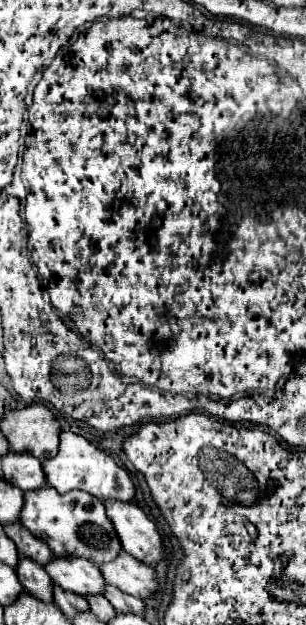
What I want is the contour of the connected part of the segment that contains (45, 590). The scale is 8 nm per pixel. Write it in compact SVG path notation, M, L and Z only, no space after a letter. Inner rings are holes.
M20 557L16 575L30 595L38 597L40 601L52 601L52 581L48 573L44 573L42 565L34 565L34 561L30 561L28 557Z

